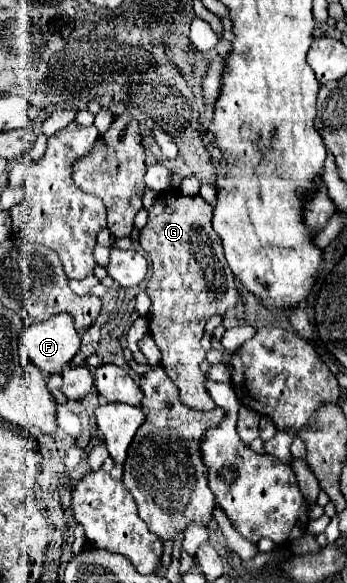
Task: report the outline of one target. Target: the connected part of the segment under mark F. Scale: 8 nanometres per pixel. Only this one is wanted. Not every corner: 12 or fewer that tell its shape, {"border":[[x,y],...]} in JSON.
{"border":[[69,314],[27,326],[19,348],[45,376],[79,352]]}

